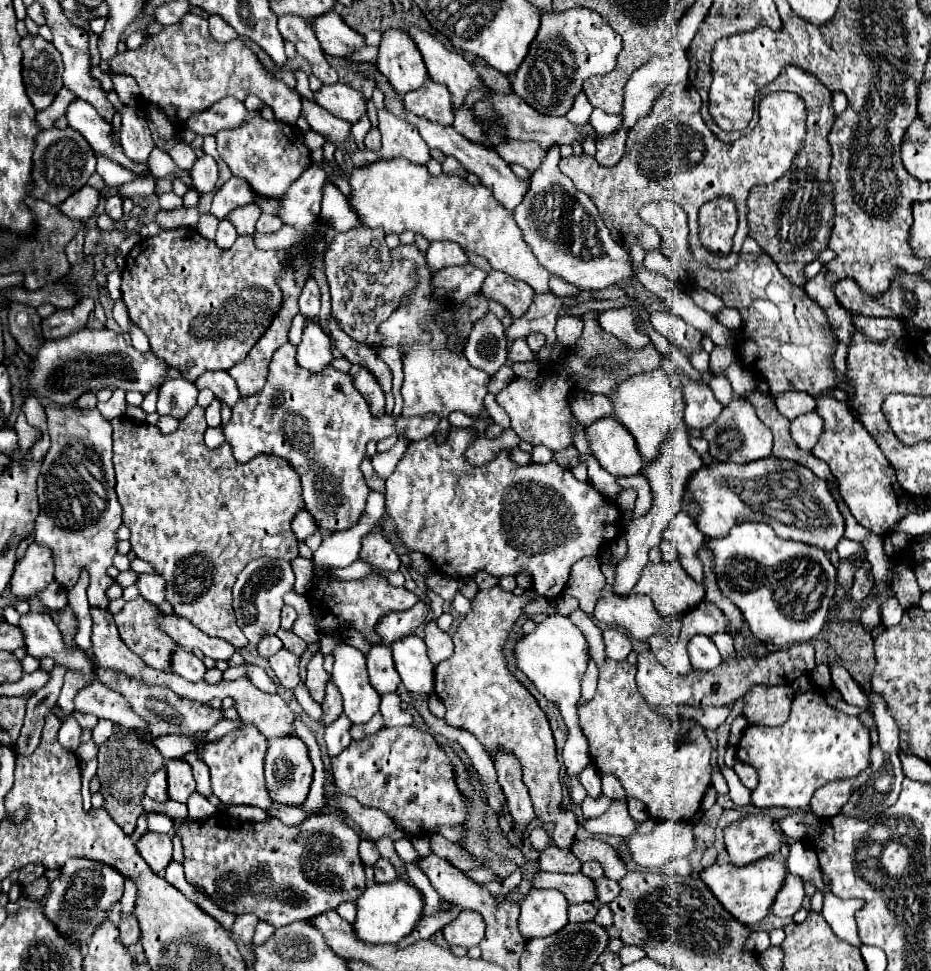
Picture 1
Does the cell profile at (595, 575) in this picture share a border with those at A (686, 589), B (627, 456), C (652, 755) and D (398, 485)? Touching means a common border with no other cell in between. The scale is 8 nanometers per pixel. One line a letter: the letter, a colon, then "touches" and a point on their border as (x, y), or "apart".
A: apart
B: apart
C: touches (585, 612)
D: touches (572, 566)

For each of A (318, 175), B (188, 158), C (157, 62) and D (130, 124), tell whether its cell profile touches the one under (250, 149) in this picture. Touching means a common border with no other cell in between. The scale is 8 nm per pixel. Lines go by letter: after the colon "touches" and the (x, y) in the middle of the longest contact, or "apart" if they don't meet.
A: touches (294, 180)
B: apart
C: touches (283, 123)
D: apart

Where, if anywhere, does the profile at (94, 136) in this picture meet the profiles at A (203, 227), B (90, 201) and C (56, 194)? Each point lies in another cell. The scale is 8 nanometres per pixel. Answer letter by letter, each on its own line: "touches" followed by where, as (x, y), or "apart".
A: apart
B: apart
C: touches (83, 136)

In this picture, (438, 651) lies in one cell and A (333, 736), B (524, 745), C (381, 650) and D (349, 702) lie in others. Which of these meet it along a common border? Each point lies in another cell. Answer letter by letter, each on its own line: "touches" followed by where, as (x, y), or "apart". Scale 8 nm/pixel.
A: apart
B: touches (452, 654)
C: apart
D: apart

